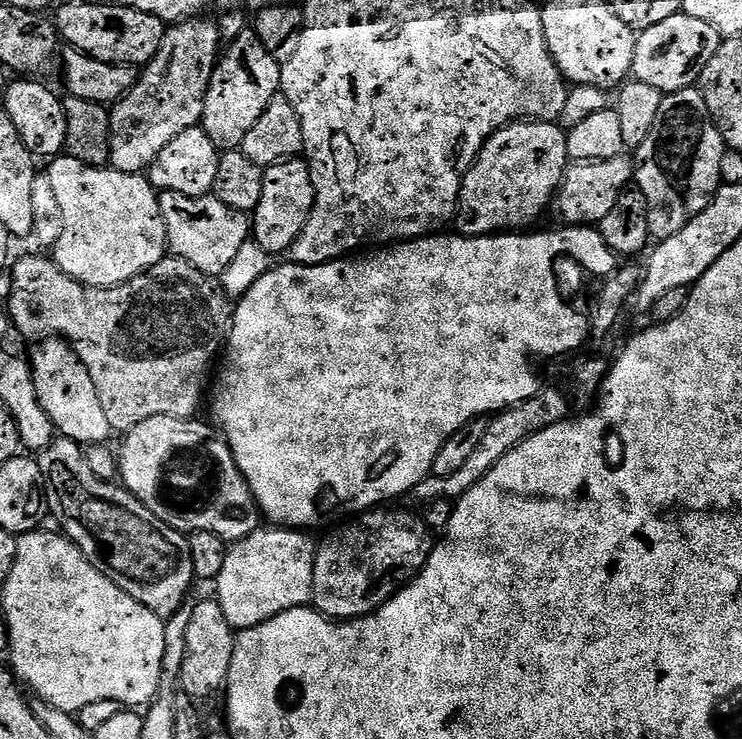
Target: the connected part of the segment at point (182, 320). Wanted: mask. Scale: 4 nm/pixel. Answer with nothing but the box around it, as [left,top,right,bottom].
[6,255,232,434]

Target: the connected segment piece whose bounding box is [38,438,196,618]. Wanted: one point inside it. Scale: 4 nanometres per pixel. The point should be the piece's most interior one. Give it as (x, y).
(145, 558)

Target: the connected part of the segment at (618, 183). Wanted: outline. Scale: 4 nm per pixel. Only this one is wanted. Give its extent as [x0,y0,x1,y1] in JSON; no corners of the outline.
[554,154,634,226]

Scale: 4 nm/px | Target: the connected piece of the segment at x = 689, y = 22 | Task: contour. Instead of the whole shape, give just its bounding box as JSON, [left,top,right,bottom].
[632,14,722,94]

